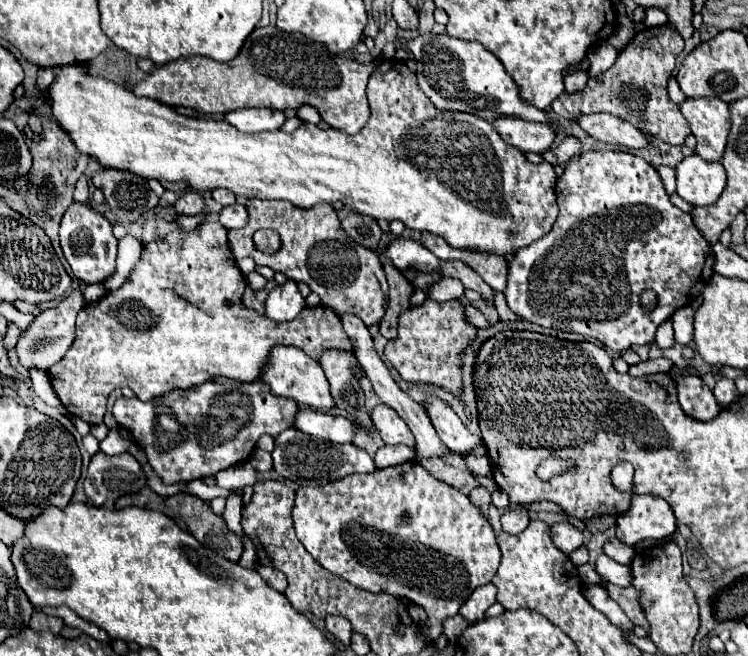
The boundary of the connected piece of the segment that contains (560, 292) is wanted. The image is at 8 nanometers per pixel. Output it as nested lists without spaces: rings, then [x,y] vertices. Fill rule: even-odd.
[[[584,151],[582,155],[570,159],[570,163],[566,165],[562,177],[556,183],[556,197],[558,197],[558,207],[560,207],[560,215],[552,227],[552,231],[548,235],[544,235],[542,239],[538,239],[536,243],[520,249],[512,259],[510,259],[510,267],[508,267],[508,283],[504,289],[504,297],[508,307],[522,319],[542,325],[542,327],[552,327],[558,331],[572,331],[572,333],[580,333],[584,337],[594,337],[598,339],[604,347],[612,349],[612,351],[626,351],[632,345],[650,345],[654,343],[654,333],[658,329],[658,325],[664,319],[670,319],[674,315],[676,309],[690,305],[700,291],[706,287],[708,279],[714,273],[714,253],[710,243],[700,235],[700,231],[696,229],[696,225],[692,223],[692,215],[680,211],[678,207],[672,205],[672,201],[668,199],[668,193],[664,191],[662,179],[658,175],[658,171],[646,163],[642,157],[624,153],[624,151]],[[644,289],[654,289],[658,293],[658,307],[652,313],[646,313],[640,307],[640,293]]]

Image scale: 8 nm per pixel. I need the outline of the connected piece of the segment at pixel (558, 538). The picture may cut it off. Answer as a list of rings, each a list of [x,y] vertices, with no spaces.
[[[568,521],[552,525],[550,531],[552,531],[552,541],[554,541],[554,545],[556,545],[560,551],[564,551],[566,555],[570,555],[574,549],[582,547],[582,533],[580,533],[574,525],[570,525]]]

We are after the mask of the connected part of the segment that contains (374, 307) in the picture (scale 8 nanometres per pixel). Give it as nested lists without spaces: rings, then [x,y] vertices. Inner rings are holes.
[[[248,199],[246,209],[250,215],[248,225],[236,231],[228,231],[228,243],[236,259],[252,257],[256,265],[266,265],[272,271],[282,271],[296,283],[304,281],[314,293],[320,295],[322,305],[334,309],[336,313],[354,313],[368,327],[382,319],[388,297],[382,291],[382,283],[378,279],[382,273],[378,253],[352,241],[352,237],[342,229],[332,205],[322,203],[312,209],[298,209],[292,207],[292,203],[284,201]],[[258,227],[270,227],[280,233],[282,247],[278,253],[264,255],[254,247],[252,235]]]

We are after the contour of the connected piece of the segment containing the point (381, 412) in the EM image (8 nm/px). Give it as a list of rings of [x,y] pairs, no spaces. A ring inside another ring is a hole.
[[[378,403],[374,409],[372,409],[372,421],[380,433],[380,437],[384,439],[384,443],[388,445],[398,445],[398,443],[404,443],[408,445],[414,455],[416,455],[416,441],[414,441],[414,435],[412,431],[408,429],[408,425],[404,423],[404,419],[392,411],[392,407],[384,405],[384,403]]]

